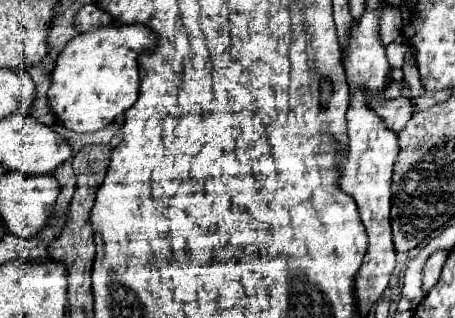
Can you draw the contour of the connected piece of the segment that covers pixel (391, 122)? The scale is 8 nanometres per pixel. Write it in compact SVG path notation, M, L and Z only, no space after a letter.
M367 97L365 103L371 111L375 111L383 119L385 127L389 127L389 131L395 133L399 133L405 127L405 123L413 117L411 101L405 97L397 97L393 101L385 101L383 97L373 97L373 99Z

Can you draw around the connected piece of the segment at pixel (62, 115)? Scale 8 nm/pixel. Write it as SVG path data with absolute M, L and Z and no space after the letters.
M109 25L73 37L55 61L47 93L57 121L75 133L95 133L123 115L139 97L137 55L153 43L155 35L137 25Z

